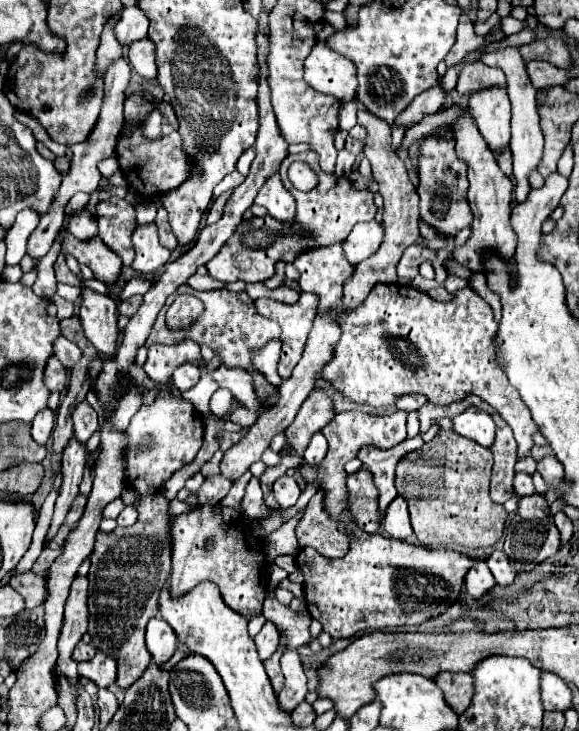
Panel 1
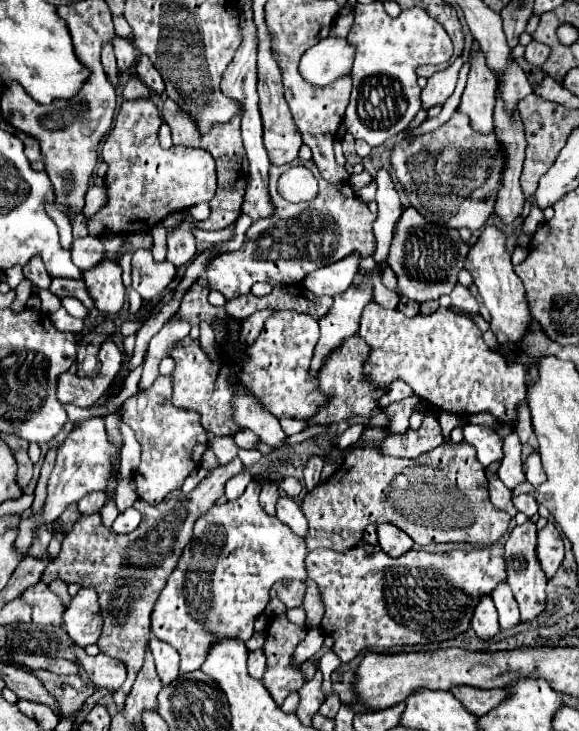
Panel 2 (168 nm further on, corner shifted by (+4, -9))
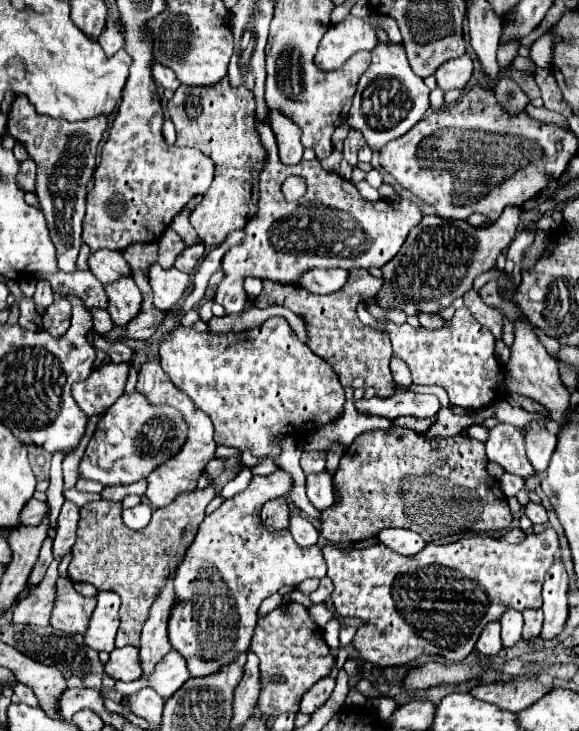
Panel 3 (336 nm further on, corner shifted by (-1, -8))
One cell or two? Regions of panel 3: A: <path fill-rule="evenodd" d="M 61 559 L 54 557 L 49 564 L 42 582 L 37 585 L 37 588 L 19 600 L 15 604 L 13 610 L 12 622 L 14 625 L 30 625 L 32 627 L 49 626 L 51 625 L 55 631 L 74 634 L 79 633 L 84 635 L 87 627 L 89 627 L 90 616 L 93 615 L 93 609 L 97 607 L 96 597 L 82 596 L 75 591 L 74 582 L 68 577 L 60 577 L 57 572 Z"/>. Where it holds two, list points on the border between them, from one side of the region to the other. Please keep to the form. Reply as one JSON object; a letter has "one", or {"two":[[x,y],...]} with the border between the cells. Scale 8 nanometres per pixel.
{"A":{"two":[[59,576],[55,583],[56,597],[49,617],[50,623]]}}

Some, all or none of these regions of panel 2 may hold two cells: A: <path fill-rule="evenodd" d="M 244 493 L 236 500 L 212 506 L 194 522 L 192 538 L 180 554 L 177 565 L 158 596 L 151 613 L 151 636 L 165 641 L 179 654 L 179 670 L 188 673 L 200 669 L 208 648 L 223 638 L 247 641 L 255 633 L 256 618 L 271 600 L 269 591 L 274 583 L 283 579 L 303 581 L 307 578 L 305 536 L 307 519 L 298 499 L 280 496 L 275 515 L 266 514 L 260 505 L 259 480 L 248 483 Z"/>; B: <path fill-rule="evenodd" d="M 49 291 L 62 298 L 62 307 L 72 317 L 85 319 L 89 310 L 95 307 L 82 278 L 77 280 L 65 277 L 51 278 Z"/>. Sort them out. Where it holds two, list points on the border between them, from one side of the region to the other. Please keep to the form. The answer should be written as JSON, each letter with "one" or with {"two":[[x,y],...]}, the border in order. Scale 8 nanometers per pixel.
{"A":{"two":[[274,515],[297,535],[304,536]]},"B":{"two":[[62,298],[67,295],[74,297],[88,310]]}}

